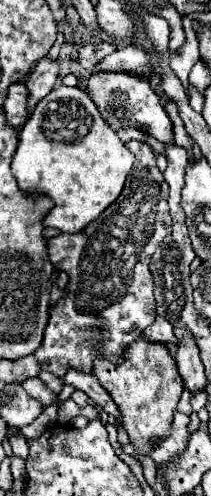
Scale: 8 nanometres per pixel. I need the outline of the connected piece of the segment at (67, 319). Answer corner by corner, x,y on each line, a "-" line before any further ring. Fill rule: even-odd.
130,140
126,146
136,160
116,202
82,232
58,234
48,240
50,262
54,268
64,270
70,280
58,304
50,308
44,340
34,356
42,370
60,378
68,368
76,368
80,372
92,370
94,338
104,342
100,352
108,356
108,360
116,362
122,350
132,340
140,338
142,330
150,326
156,316
150,260
172,230
172,218
168,214
168,184
156,166
152,148
146,142
-
90,330
102,332
98,336

